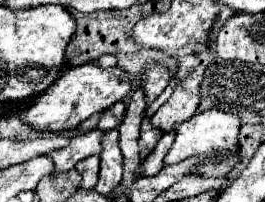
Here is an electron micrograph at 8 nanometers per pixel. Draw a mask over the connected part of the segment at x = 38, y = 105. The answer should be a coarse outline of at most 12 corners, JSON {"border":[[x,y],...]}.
{"border":[[96,62],[68,68],[16,116],[34,130],[76,128],[130,94]]}

